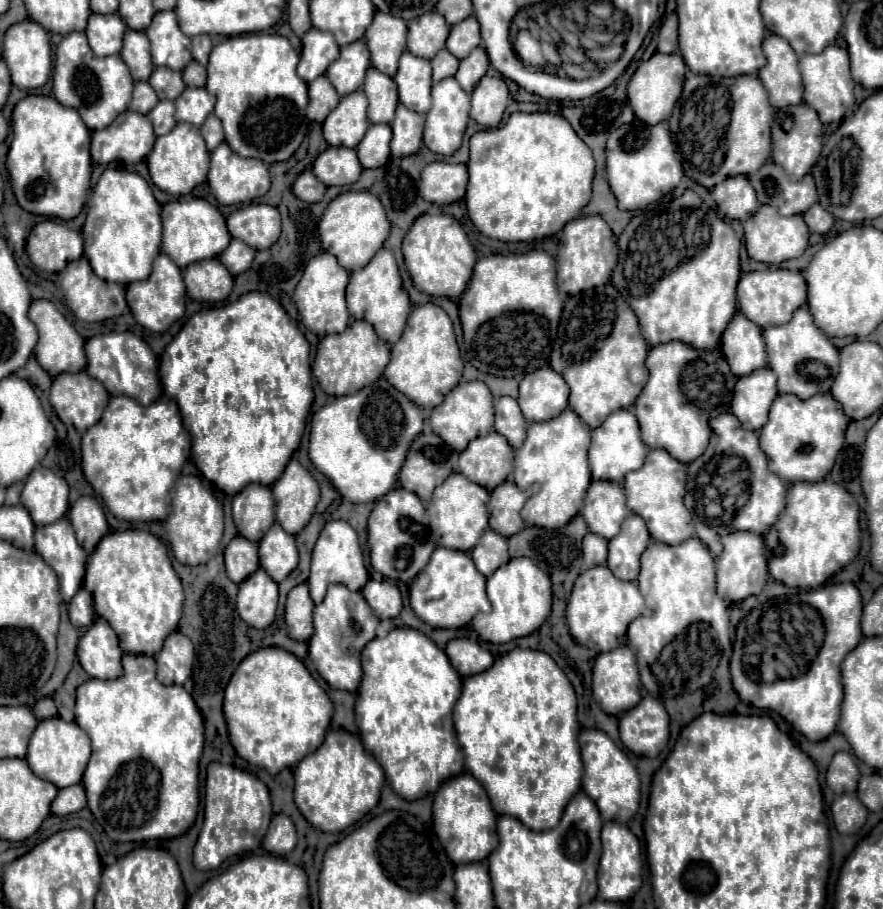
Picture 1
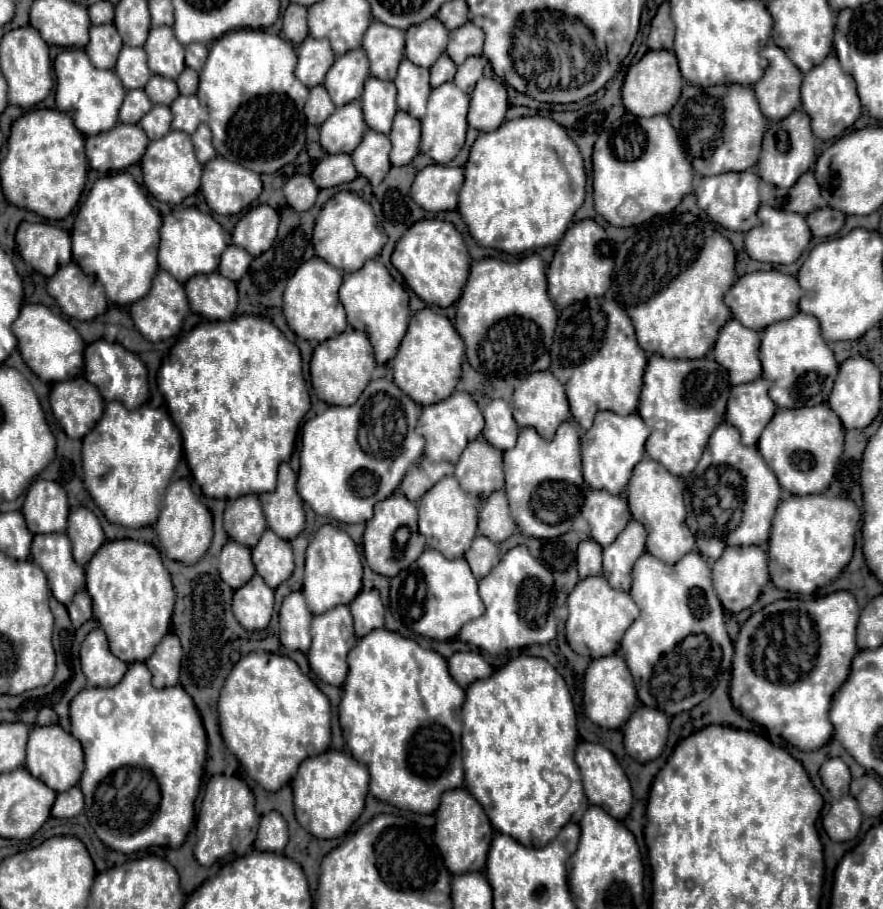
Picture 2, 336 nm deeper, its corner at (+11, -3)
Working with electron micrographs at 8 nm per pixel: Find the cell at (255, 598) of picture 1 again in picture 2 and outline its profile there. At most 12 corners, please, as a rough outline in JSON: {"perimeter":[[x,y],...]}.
{"perimeter":[[259,575],[233,595],[233,615],[245,629],[265,629],[273,589]]}

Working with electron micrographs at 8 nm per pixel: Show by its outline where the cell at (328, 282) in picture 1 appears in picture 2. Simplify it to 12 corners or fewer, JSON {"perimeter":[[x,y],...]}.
{"perimeter":[[319,257],[287,281],[283,315],[321,343],[347,329],[341,271]]}

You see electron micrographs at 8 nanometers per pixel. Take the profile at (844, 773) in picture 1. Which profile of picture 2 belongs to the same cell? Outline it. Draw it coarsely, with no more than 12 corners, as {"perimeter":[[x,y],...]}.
{"perimeter":[[843,759],[821,765],[823,785],[833,799],[849,793],[851,773]]}

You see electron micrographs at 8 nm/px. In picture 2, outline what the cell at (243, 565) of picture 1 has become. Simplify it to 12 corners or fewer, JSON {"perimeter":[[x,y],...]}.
{"perimeter":[[227,541],[219,573],[231,589],[255,575],[251,549]]}

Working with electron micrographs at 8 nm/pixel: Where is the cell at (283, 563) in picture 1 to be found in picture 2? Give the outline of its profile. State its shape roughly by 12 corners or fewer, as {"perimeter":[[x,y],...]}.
{"perimeter":[[267,529],[253,563],[271,589],[295,567],[289,541]]}

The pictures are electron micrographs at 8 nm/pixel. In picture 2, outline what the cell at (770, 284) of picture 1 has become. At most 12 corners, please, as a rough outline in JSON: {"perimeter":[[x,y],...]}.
{"perimeter":[[777,269],[747,273],[725,293],[753,331],[799,311],[797,279]]}

